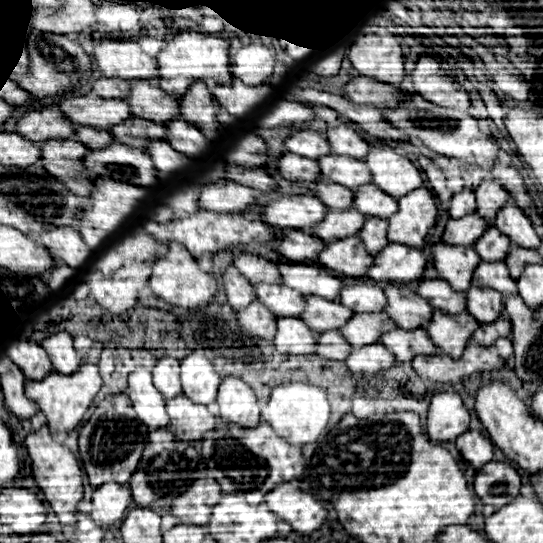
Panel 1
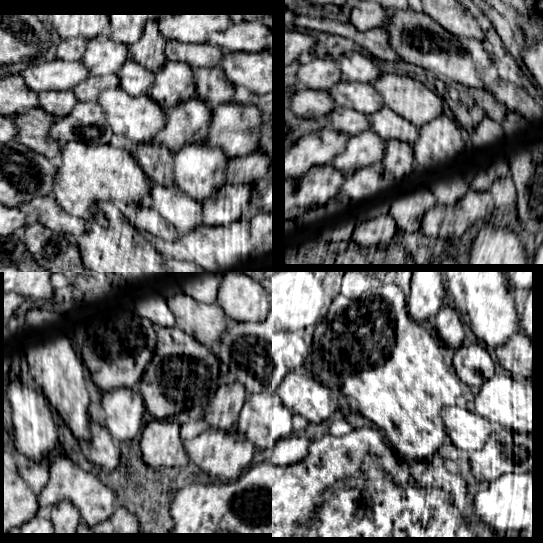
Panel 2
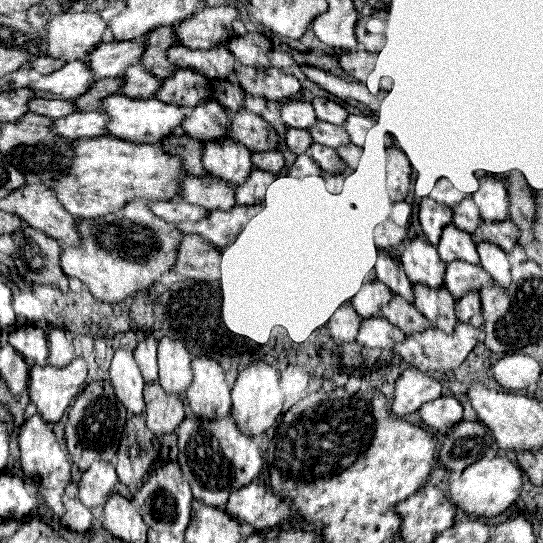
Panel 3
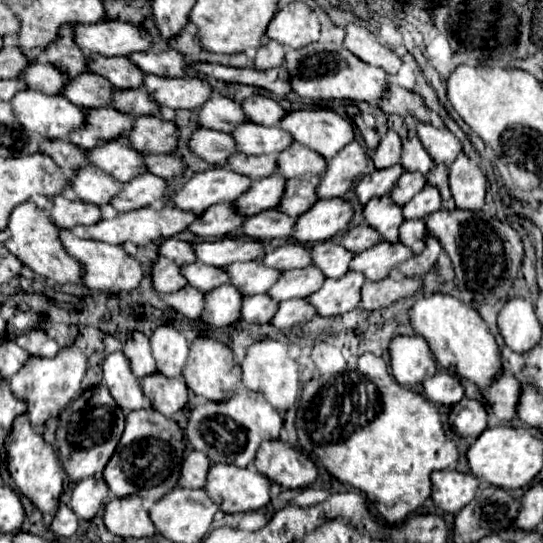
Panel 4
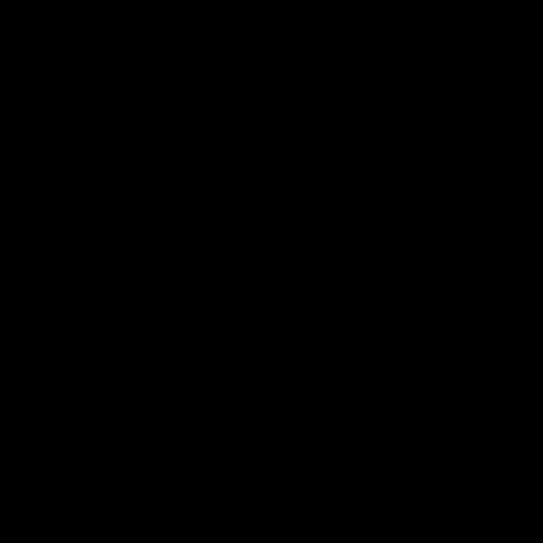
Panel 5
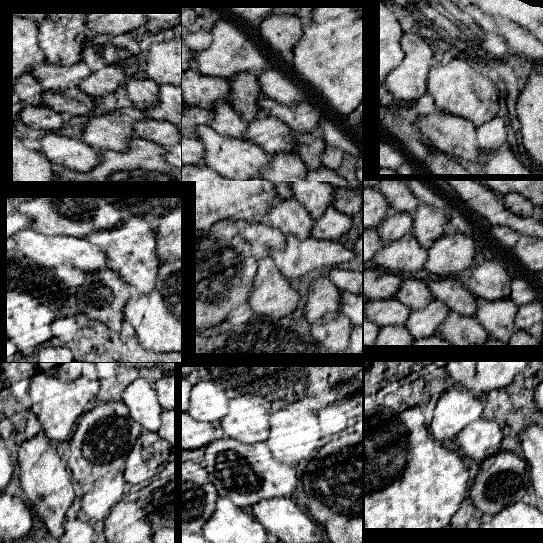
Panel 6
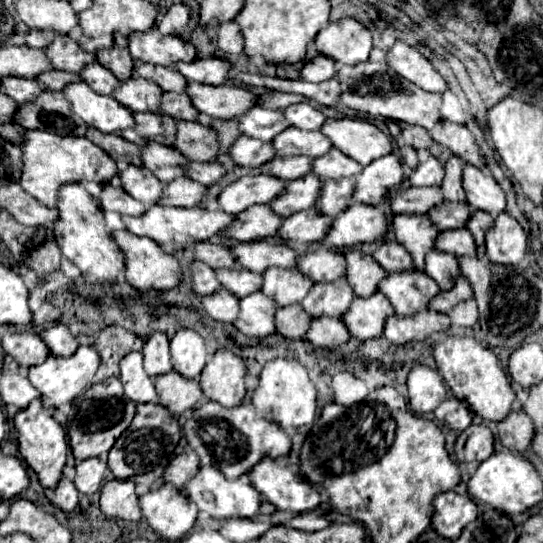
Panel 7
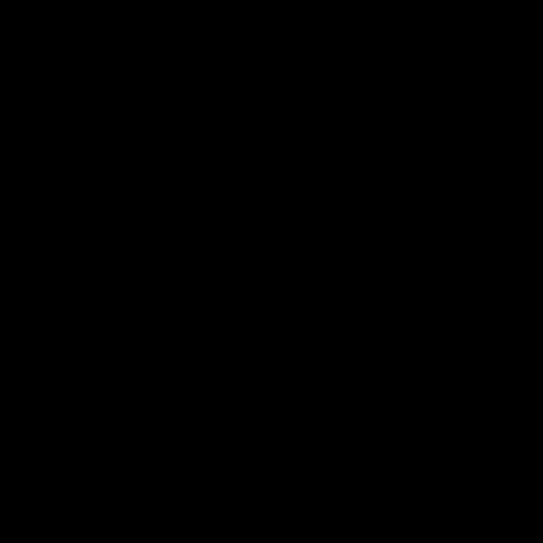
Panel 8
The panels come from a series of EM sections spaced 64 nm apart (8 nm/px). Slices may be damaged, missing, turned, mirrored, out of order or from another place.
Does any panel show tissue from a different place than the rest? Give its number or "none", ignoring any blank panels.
none

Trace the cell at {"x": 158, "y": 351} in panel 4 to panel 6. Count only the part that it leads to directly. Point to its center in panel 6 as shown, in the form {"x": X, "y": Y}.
{"x": 209, "y": 404}

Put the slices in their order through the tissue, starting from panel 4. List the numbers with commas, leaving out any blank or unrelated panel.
4, 7, 2, 1, 3, 6

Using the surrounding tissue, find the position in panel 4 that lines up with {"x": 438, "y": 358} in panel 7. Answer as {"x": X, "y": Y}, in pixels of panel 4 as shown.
{"x": 421, "y": 327}

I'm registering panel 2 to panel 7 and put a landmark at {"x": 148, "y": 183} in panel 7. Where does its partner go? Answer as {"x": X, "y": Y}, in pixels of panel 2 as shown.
{"x": 171, "y": 199}

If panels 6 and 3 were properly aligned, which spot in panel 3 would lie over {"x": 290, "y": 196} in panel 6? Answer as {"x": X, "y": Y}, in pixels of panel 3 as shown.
{"x": 217, "y": 170}

